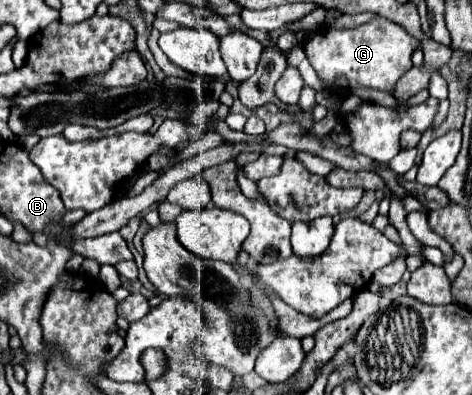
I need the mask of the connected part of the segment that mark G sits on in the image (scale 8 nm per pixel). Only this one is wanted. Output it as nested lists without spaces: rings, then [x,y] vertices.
[[[378,17],[354,29],[316,29],[302,49],[328,89],[336,87],[338,77],[346,77],[348,83],[352,83],[352,89],[370,87],[392,93],[398,79],[412,69],[410,57],[418,45],[420,43],[408,35],[402,25]]]

